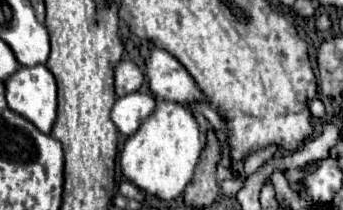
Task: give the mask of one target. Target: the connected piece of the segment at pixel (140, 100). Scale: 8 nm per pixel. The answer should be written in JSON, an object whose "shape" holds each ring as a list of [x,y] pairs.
{"shape":[[[135,91],[115,101],[111,119],[123,135],[133,135],[141,125],[141,121],[155,111],[155,107],[157,107],[157,101],[151,93]]]}

